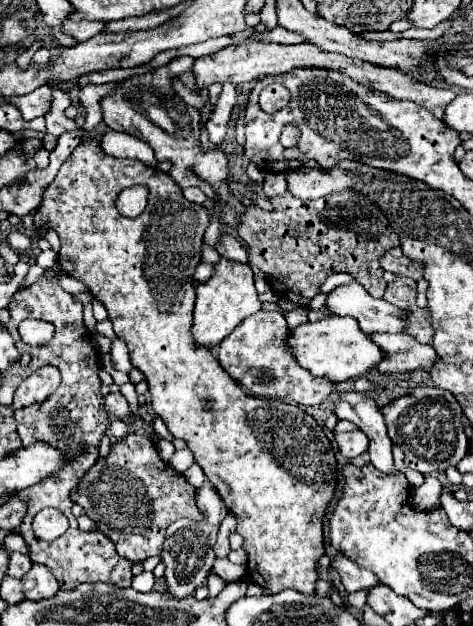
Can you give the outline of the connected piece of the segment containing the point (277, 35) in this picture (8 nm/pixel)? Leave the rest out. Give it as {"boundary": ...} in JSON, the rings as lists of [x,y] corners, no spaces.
{"boundary":[[[277,26],[277,28],[271,32],[264,31],[262,33],[256,33],[253,38],[280,44],[301,44],[301,42],[307,42],[303,36],[299,36],[299,34],[295,34],[295,32],[289,32],[289,30],[285,30],[281,26]]]}

